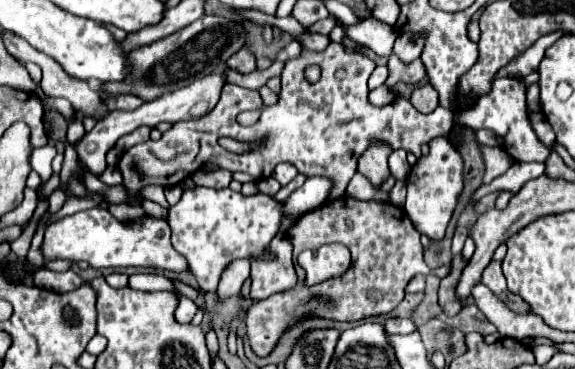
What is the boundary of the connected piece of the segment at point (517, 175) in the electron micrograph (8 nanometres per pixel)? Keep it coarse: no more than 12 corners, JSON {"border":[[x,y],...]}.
{"border":[[516,163],[490,185],[482,185],[471,201],[492,191],[518,191],[544,173],[544,163]]}

